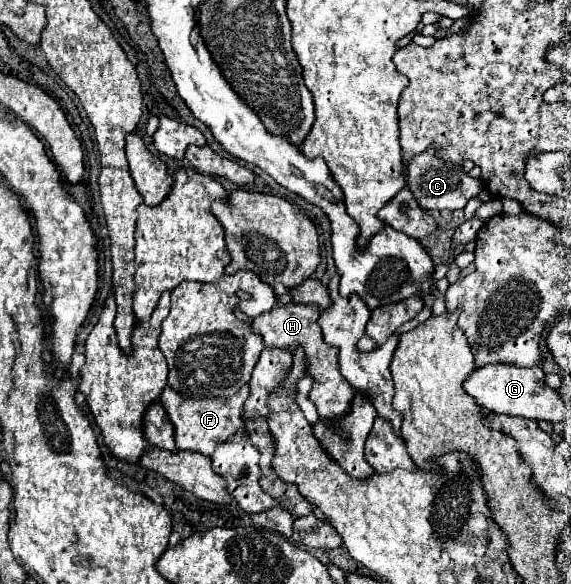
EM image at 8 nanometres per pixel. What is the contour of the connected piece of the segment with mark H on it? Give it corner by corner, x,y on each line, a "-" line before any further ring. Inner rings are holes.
296,303
276,305
268,313
262,313
258,317
254,317
254,319
244,315
242,311
238,311
238,319
248,321
252,331
262,335
266,347
282,347
282,349
288,349
288,351
294,351
296,347
304,349
304,355
308,359
306,375
310,375
312,381
314,381
314,385
312,385
312,389
308,393
308,399
316,405
320,421
336,425
336,421
342,419
342,415
348,413
356,391
338,373
338,353
336,353
334,347
324,343
322,331
318,327
318,317
320,317
320,309
316,305
302,305
302,303
298,303
298,305

